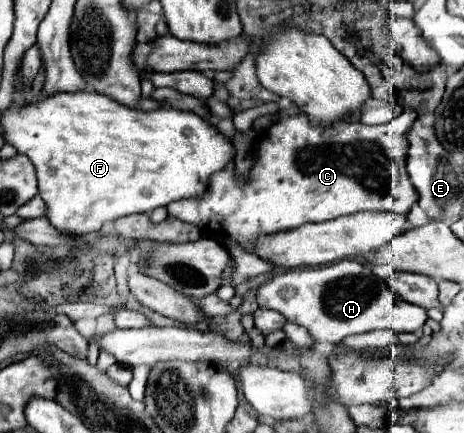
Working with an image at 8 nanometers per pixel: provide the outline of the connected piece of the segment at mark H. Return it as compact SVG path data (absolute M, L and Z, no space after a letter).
M338 261L324 267L286 271L258 289L258 305L282 313L290 323L304 325L316 341L340 343L348 335L358 335L374 329L418 331L428 319L424 307L402 301L388 283L374 277L358 261Z

